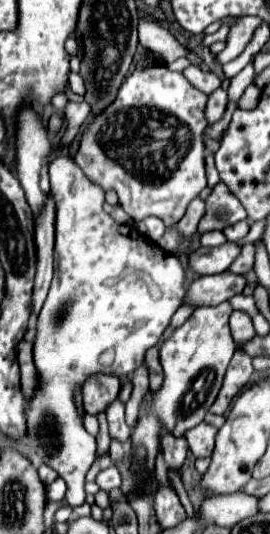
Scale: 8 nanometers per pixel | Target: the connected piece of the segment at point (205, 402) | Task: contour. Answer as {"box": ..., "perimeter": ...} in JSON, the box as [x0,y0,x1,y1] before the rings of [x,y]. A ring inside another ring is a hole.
{"box":[114,303,236,499],"perimeter":[[[220,303],[216,307],[198,307],[182,327],[174,329],[172,339],[160,343],[160,363],[164,369],[164,381],[156,391],[148,389],[148,393],[144,395],[140,415],[130,437],[130,451],[126,459],[114,463],[122,475],[120,489],[126,499],[150,491],[148,483],[154,471],[156,453],[160,449],[160,431],[166,429],[174,437],[182,437],[184,431],[204,421],[204,415],[208,413],[222,387],[222,377],[232,359],[232,353],[236,351],[236,343],[228,327],[230,313],[232,307],[228,303]],[[138,447],[146,449],[144,461],[136,459]]]}

